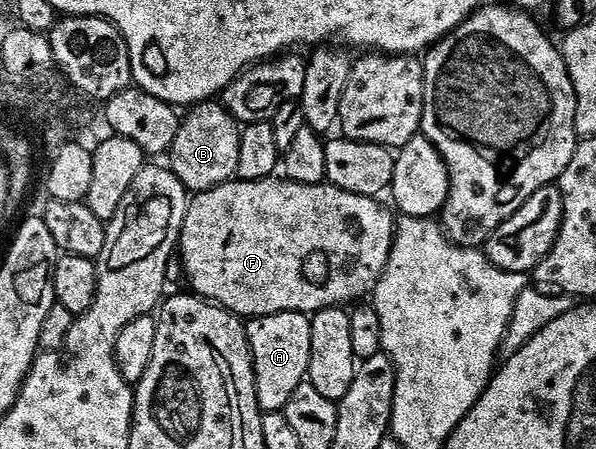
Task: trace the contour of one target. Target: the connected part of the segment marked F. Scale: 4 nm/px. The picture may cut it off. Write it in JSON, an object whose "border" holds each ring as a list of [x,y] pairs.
{"border":[[[234,179],[228,181],[226,185],[220,185],[214,189],[208,189],[205,193],[196,194],[189,202],[189,210],[187,211],[187,219],[183,223],[181,228],[181,240],[179,242],[179,261],[181,257],[181,265],[185,268],[185,277],[189,280],[188,288],[192,292],[196,293],[198,297],[204,297],[206,301],[213,301],[217,305],[222,305],[227,311],[236,313],[238,317],[242,319],[252,319],[254,317],[266,317],[267,315],[275,315],[276,313],[304,313],[306,315],[312,315],[318,313],[321,309],[336,309],[338,307],[348,306],[348,301],[352,303],[360,302],[362,299],[368,298],[372,294],[376,284],[380,281],[381,277],[385,274],[385,268],[389,262],[389,256],[393,250],[393,238],[395,236],[395,217],[392,217],[387,210],[380,204],[380,200],[372,197],[364,197],[363,195],[355,195],[354,193],[348,193],[342,189],[335,188],[334,185],[328,183],[322,183],[319,185],[301,185],[298,182],[290,181],[288,179],[266,179],[264,181],[243,181],[240,179]]]}

